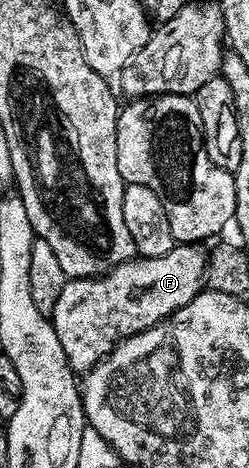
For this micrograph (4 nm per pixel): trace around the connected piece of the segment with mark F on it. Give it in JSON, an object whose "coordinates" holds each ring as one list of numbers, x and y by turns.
{"coordinates":[[176,243,169,254,160,256,139,256,127,260,121,266,109,270,103,276,86,276,68,279,66,286,57,298,57,306,49,314,53,330,57,330,57,339,61,341,61,350,65,350,69,366,76,374,86,374,114,350,125,338,138,332,149,330,172,316,181,306,193,302,198,292,204,291,207,274,208,253,202,252,199,244]]}

